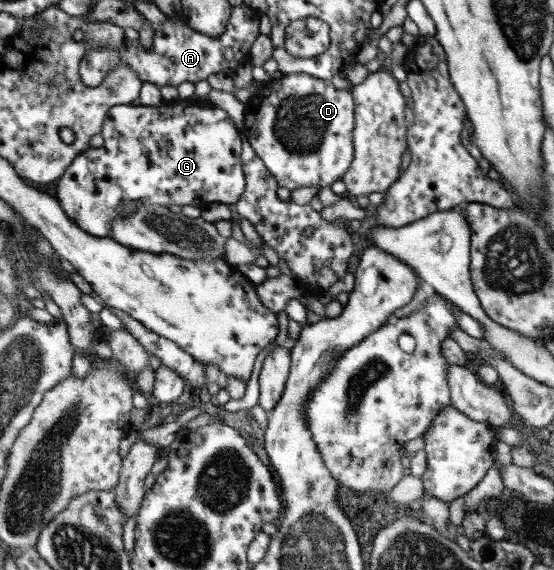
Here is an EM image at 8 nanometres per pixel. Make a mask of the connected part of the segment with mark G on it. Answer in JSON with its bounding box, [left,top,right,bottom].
[56,100,247,237]

